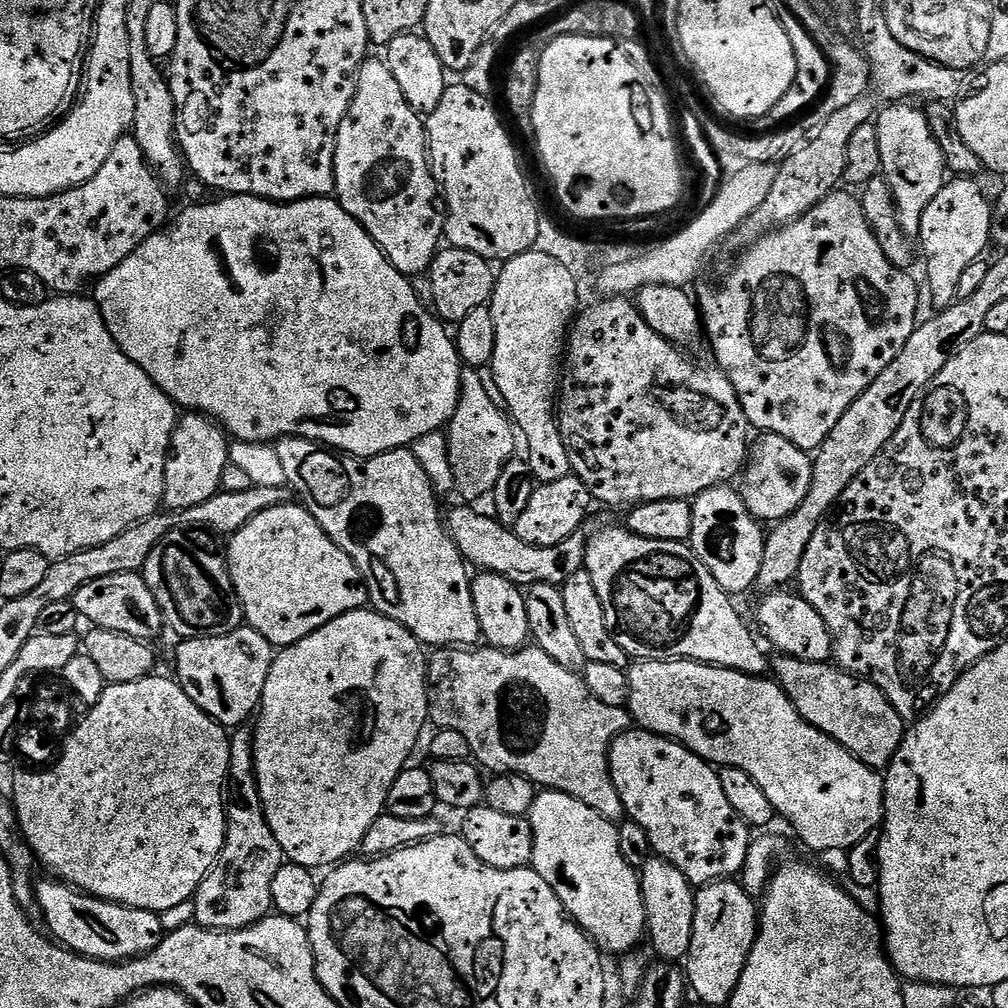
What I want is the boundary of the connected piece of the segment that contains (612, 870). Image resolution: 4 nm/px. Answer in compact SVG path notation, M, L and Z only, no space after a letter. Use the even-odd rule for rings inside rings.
M559 790L537 791L530 819L534 838L531 867L535 868L538 874L542 874L546 882L550 882L562 906L575 920L576 925L591 936L593 944L605 953L631 953L635 949L632 947L640 939L645 939L648 919L644 913L644 899L637 869L628 864L626 858L622 858L622 846L618 846L619 827L590 806L586 806L586 802Z

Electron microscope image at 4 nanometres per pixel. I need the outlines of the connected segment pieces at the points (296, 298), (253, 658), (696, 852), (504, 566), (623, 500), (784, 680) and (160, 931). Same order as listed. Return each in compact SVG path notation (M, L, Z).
M231 194L216 199L220 200L214 201L213 204L204 204L201 208L186 209L181 214L176 228L169 227L167 230L153 232L117 268L110 270L103 278L95 281L94 284L94 289L96 288L96 293L94 293L96 305L99 306L102 318L112 336L118 342L118 346L135 364L142 366L142 370L146 370L146 374L150 374L152 381L172 399L173 404L187 410L189 413L203 414L209 420L216 421L233 441L241 439L240 441L243 441L244 444L259 444L261 442L275 442L281 440L284 436L305 436L308 440L317 441L349 456L377 456L395 448L408 448L416 439L420 439L423 435L430 434L432 431L441 431L449 423L459 402L460 373L462 369L462 361L456 349L455 339L450 335L449 329L431 311L422 308L422 303L418 300L417 295L414 294L414 290L411 289L409 277L402 275L384 257L383 250L372 240L372 235L340 203L332 198L277 202L263 200L257 196L234 196Z
M247 626L221 636L194 636L179 641L176 648L175 679L186 690L189 698L195 702L211 720L217 720L223 728L236 730L239 724L251 721L257 715L262 698L262 690L266 686L266 678L270 674L270 666L274 655L274 645L258 630Z
M636 726L621 732L613 740L608 752L608 765L614 786L622 798L627 819L646 830L653 853L682 870L682 874L686 874L693 886L713 884L716 880L732 878L742 872L750 843L750 825L726 800L719 771L709 761L695 756L689 748L676 740L669 740L657 732L646 732Z
M462 506L466 508L456 508L452 513L447 513L446 527L448 535L451 536L453 542L456 543L456 549L464 555L465 561L469 565L477 564L480 570L488 574L497 576L507 576L513 582L527 581L531 578L533 581L555 584L563 586L566 578L570 578L570 574L574 574L580 568L584 567L584 555L586 554L586 546L588 545L588 536L583 531L575 532L570 538L566 538L561 544L554 546L534 546L522 542L522 538L518 538L518 534L511 527L500 523L499 519L493 518L491 515L483 516L480 512L475 512L475 507Z
M610 296L596 301L598 301L597 304L590 305L585 312L583 309L571 325L566 337L566 367L563 369L562 383L558 388L560 433L566 442L566 450L570 454L570 466L575 476L583 484L588 485L588 492L592 495L593 501L600 503L601 500L604 504L635 506L658 500L688 500L694 498L699 492L706 491L707 488L731 481L728 480L731 476L739 477L748 459L750 425L742 410L742 402L728 375L719 366L699 368L698 365L691 364L680 353L683 351L673 341L650 330L650 326L642 318L642 314L636 309L631 299L623 296Z
M780 654L775 657L774 672L775 668L775 682L789 696L806 722L836 739L866 766L875 770L887 769L898 746L904 741L906 721L884 697L883 690L871 680L857 678L831 663L815 664Z
M67 882L44 884L35 889L36 903L43 912L47 931L69 952L89 956L92 960L123 962L131 960L150 948L157 948L166 935L161 913L145 908L129 908L98 896L85 894Z

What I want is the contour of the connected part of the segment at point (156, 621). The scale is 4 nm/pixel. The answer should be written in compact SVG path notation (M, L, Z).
M123 572L92 580L77 590L74 603L76 611L87 623L89 620L89 625L121 632L139 640L155 641L155 636L166 628L164 612L140 572Z

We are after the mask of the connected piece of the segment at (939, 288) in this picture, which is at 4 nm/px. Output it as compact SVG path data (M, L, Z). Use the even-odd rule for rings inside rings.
M952 178L945 183L940 193L923 205L920 216L920 244L919 251L924 251L928 259L928 288L932 291L933 309L943 310L948 308L957 299L956 287L959 279L965 273L966 268L975 260L985 255L988 244L992 240L992 204L984 197L982 189L976 185L977 181L972 178Z

